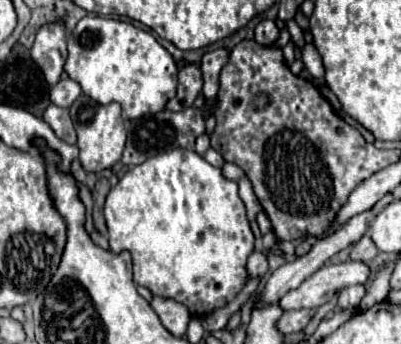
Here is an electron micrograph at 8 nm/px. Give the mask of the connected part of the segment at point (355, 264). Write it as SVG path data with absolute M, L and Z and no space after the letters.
M344 261L344 263L328 263L302 281L300 287L288 291L280 297L278 305L284 311L292 309L314 309L330 301L330 297L348 285L368 283L370 271L362 261Z

